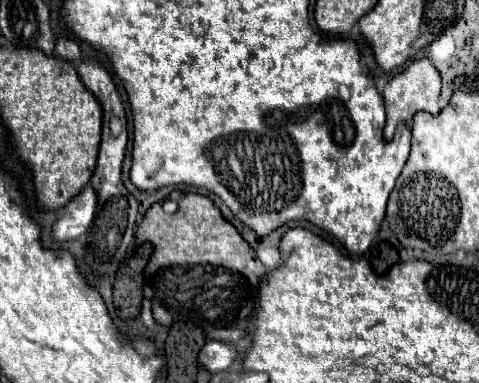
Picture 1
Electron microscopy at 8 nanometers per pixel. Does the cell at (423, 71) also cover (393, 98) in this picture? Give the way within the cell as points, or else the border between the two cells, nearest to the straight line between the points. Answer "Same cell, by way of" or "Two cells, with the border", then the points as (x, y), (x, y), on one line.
Same cell, by way of (402, 80)

